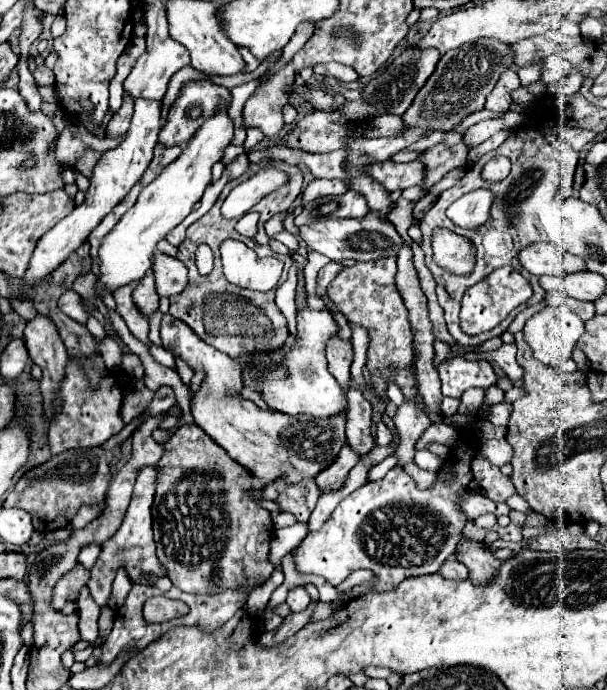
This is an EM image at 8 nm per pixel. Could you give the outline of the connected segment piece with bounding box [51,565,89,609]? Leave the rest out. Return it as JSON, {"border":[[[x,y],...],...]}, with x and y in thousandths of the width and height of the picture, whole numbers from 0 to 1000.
{"border":[[[127,819],[124,825],[117,825],[97,845],[94,851],[89,851],[87,868],[84,871],[84,880],[89,883],[104,883],[114,862],[120,859],[130,859],[147,842],[147,828],[137,822],[137,819]]]}

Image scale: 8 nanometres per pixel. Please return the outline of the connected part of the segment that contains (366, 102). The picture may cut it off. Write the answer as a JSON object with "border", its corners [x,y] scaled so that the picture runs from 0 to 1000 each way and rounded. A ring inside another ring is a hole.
{"border":[[[667,71],[657,80],[657,86],[651,86],[651,91],[644,91],[631,106],[614,112],[598,126],[598,135],[601,135],[598,146],[565,149],[565,164],[572,164],[572,175],[591,175],[598,170],[611,170],[611,164],[634,164],[634,161],[664,167],[680,149],[690,129],[700,123],[703,112],[713,106],[720,88],[723,88],[723,77],[717,77],[713,71]]]}

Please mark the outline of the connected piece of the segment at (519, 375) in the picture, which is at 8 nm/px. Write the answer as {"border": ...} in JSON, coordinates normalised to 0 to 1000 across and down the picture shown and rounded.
{"border":[[[845,497],[845,500],[825,500],[819,509],[806,509],[806,512],[783,512],[783,509],[776,509],[776,512],[766,512],[766,517],[773,523],[819,526],[839,543],[839,549],[848,552],[848,549],[862,549],[862,535],[848,523],[848,512],[852,512],[852,503]]]}

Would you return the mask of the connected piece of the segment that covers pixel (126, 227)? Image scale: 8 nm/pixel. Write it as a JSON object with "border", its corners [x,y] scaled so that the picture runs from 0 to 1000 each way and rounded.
{"border":[[[361,143],[354,167],[348,167],[334,184],[301,210],[298,225],[282,233],[265,254],[236,271],[226,294],[196,317],[189,332],[170,346],[163,361],[166,375],[166,404],[160,407],[160,428],[166,430],[170,416],[186,422],[189,416],[209,413],[222,404],[232,404],[249,390],[249,372],[255,367],[255,358],[272,341],[292,329],[315,306],[325,291],[331,291],[331,283],[338,271],[348,265],[348,242],[364,233],[367,219],[381,210],[384,201],[384,172],[374,164],[371,143]]]}

